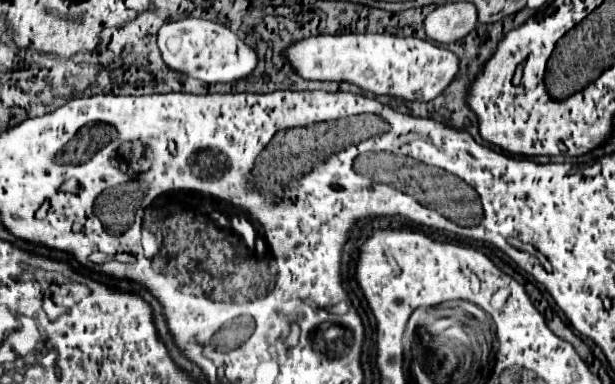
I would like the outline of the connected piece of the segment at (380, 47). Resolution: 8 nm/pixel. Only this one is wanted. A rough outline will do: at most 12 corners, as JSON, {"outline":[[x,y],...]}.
{"outline":[[319,34],[283,50],[303,80],[429,102],[459,68],[429,40]]}

